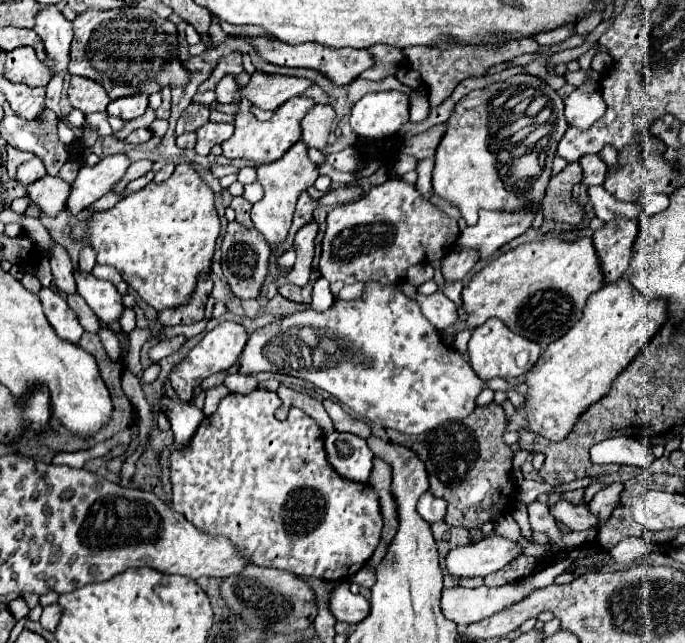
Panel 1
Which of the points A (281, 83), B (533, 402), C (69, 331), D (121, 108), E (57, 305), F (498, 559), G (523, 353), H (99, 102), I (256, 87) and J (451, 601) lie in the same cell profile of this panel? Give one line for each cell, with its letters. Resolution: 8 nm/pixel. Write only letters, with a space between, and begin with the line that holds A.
A I
B
C E
D
F
G
H
J

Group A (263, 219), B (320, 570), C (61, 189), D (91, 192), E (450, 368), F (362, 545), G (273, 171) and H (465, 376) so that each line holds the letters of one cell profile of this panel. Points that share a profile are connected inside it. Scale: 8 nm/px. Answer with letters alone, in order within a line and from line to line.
A G
B F
C
D
E H

